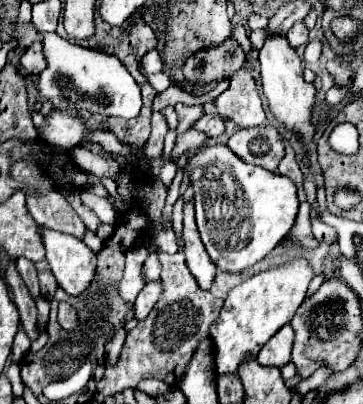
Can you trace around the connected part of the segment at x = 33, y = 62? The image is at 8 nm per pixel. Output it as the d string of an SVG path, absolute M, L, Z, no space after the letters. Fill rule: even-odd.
M42 41L32 43L32 47L22 55L20 67L22 67L22 71L28 73L28 75L38 75L40 71L46 69L46 57L44 57L44 53L42 53Z

